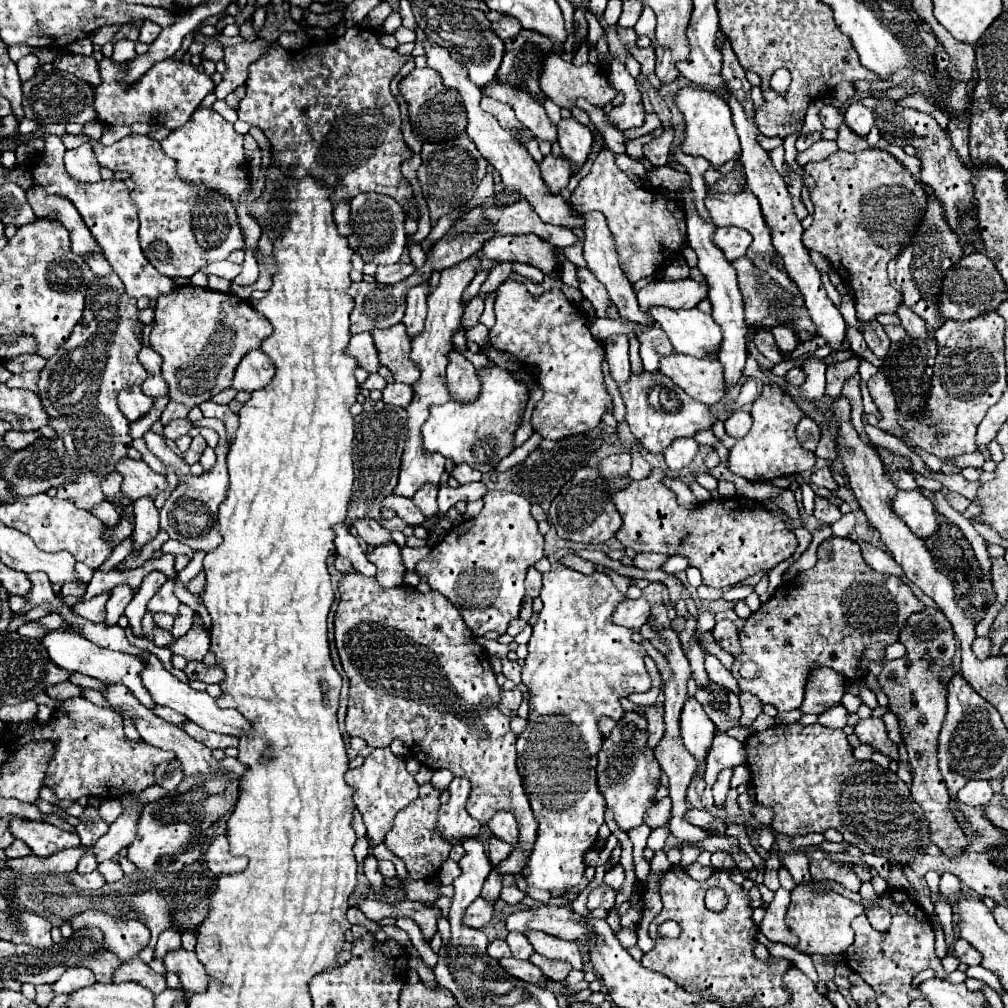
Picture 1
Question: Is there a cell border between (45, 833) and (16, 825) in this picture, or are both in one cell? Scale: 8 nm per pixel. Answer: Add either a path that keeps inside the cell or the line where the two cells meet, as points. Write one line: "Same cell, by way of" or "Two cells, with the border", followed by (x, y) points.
Same cell, by way of (30, 832)

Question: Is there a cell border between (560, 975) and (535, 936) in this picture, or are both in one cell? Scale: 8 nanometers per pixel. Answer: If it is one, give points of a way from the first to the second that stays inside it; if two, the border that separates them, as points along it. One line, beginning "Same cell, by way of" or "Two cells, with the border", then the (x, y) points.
Two cells, with the border (535, 952), (539, 953), (542, 957), (548, 959), (569, 961), (569, 964), (572, 964), (573, 968)

